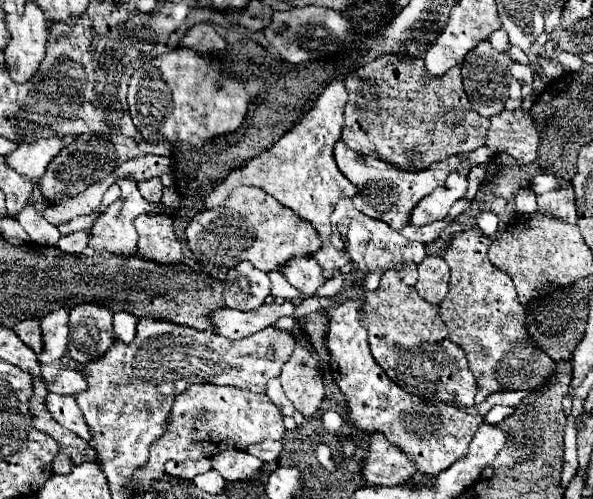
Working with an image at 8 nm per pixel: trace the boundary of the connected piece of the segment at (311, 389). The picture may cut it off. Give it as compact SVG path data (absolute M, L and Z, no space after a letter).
M297 341L291 359L281 369L281 385L297 411L305 417L313 415L325 393L319 355L315 351L307 351Z

